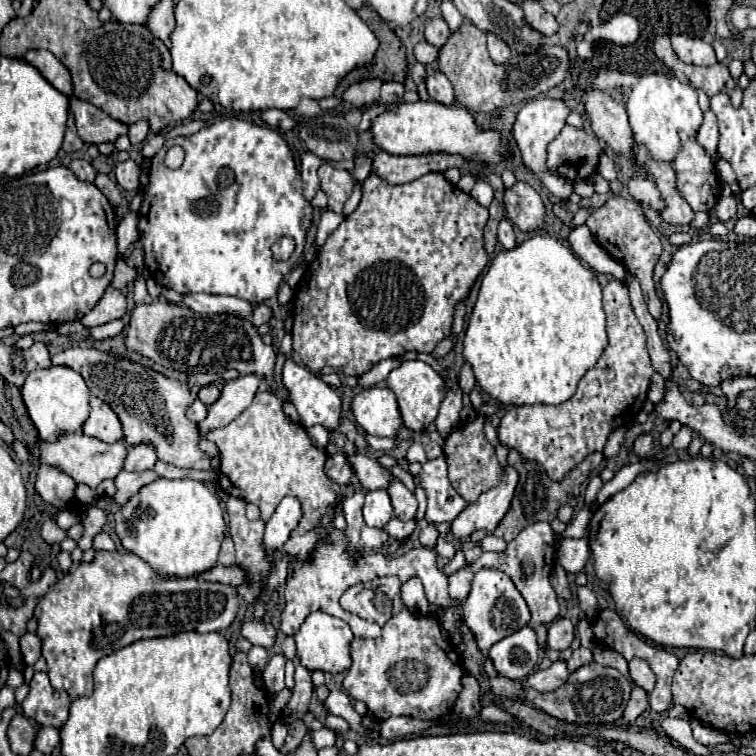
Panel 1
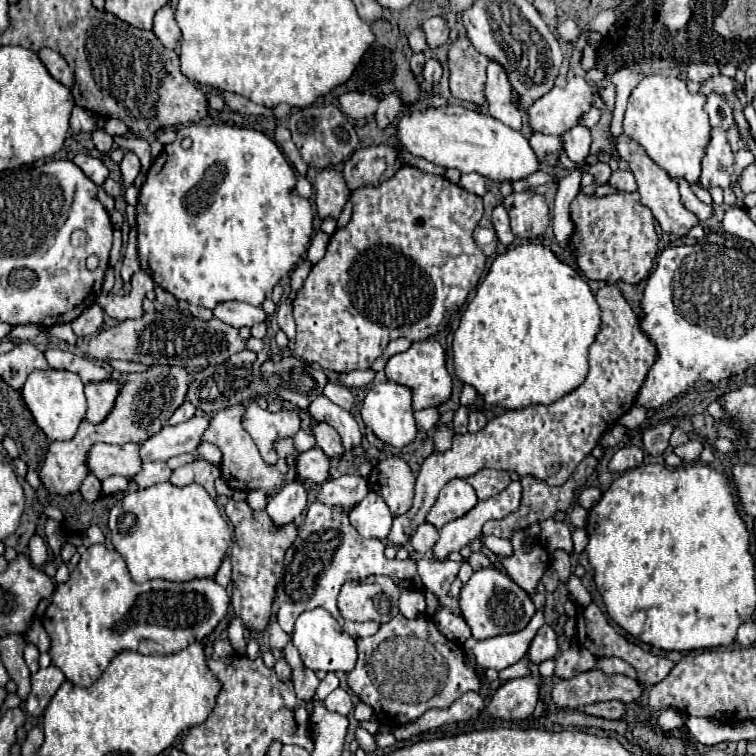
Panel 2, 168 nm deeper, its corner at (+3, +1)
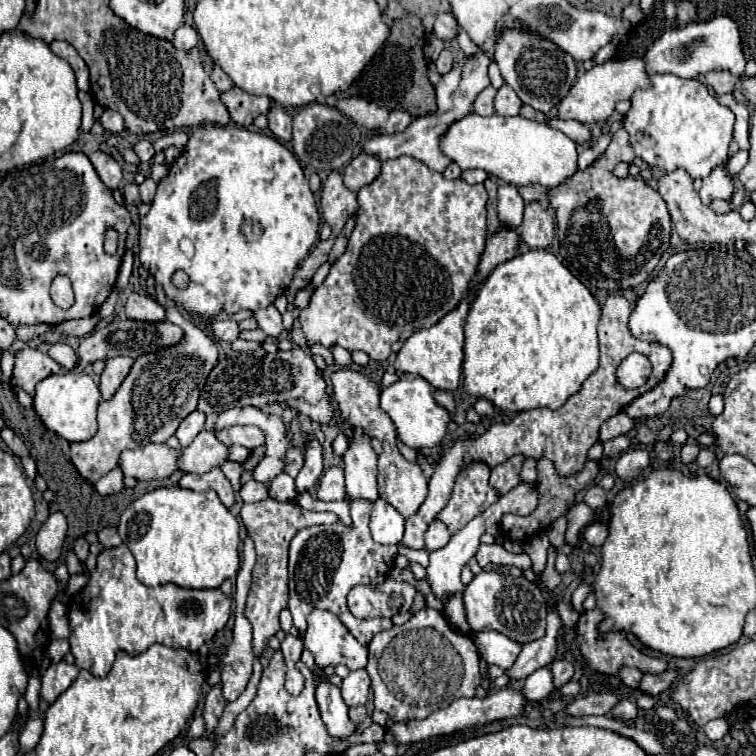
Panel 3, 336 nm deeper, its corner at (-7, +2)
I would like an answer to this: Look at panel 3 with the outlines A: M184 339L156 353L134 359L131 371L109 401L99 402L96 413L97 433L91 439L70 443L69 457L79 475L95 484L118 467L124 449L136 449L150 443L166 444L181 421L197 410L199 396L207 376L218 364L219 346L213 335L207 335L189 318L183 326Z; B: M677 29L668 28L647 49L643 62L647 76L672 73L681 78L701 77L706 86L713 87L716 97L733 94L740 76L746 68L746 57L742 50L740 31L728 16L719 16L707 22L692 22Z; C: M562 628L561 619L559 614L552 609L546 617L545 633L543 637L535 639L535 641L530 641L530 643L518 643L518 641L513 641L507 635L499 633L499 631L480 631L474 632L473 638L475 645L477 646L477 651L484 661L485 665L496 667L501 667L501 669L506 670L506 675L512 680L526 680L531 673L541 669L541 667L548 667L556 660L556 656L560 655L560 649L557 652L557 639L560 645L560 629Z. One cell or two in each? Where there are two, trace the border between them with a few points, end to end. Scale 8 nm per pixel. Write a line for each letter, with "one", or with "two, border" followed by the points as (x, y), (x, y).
A: one
B: two, border (739, 76), (726, 69), (718, 69), (706, 72), (702, 78)
C: two, border (523, 644), (514, 662), (506, 670)

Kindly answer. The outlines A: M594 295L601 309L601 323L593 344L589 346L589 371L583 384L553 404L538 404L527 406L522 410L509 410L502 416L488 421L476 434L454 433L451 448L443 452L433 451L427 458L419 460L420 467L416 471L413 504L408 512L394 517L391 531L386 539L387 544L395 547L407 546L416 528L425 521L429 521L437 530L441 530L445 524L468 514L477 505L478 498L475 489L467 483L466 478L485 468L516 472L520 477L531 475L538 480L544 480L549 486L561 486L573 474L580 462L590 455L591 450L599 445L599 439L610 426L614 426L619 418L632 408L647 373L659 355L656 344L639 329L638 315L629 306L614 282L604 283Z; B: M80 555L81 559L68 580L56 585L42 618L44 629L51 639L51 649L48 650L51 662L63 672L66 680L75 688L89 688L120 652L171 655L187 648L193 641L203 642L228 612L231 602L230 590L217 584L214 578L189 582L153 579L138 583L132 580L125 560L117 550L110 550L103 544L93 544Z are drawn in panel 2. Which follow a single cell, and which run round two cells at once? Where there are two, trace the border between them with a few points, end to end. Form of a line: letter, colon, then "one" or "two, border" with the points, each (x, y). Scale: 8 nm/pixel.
A: two, border (465, 479), (451, 479), (439, 491), (434, 503), (426, 514), (426, 520)
B: one

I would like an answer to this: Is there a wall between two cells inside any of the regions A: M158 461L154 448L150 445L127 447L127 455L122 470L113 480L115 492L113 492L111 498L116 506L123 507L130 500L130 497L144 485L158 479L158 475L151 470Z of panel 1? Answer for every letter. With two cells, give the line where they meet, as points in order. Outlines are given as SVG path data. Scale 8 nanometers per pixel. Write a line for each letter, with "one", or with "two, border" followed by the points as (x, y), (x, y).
A: two, border (122, 470), (136, 471), (150, 470)

